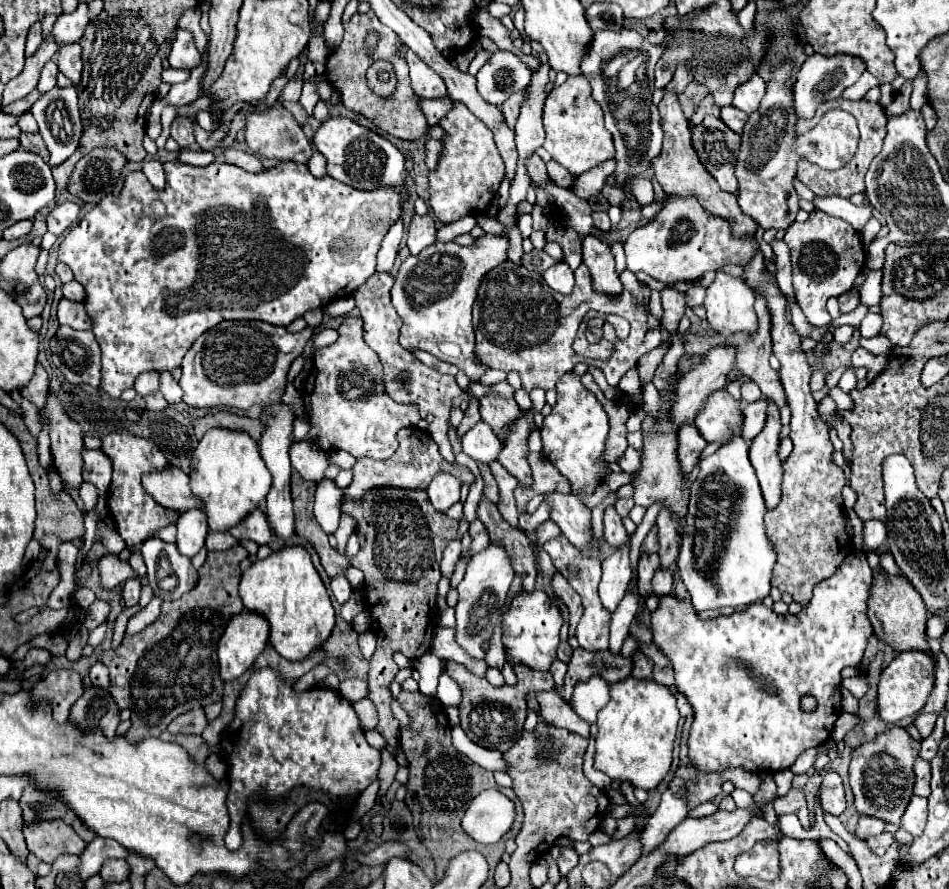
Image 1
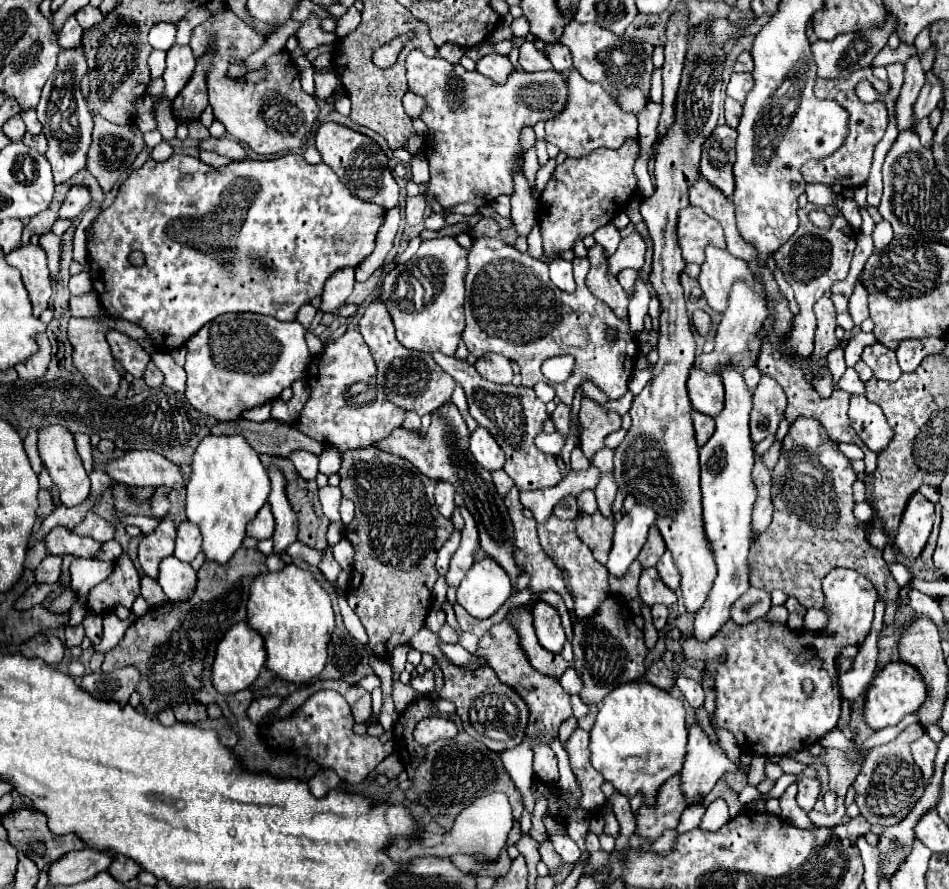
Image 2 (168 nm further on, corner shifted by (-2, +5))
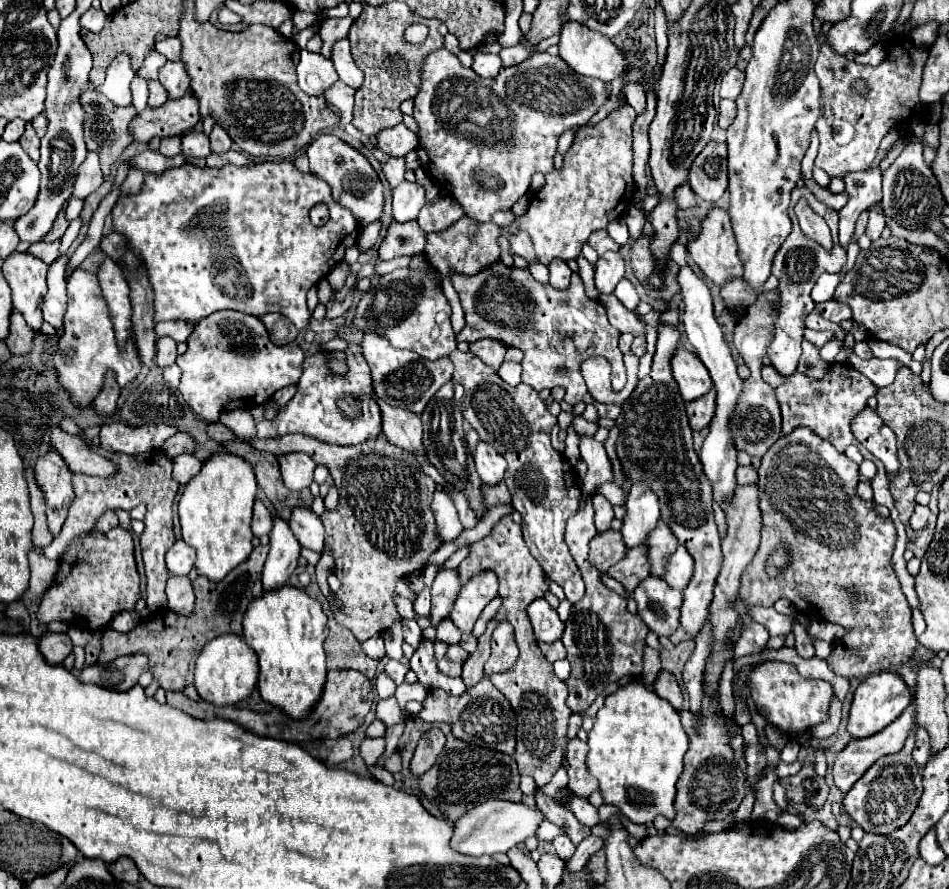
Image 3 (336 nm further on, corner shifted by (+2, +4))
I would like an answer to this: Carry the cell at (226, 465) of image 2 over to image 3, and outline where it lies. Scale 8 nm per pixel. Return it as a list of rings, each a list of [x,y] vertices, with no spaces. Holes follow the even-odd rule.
[[[214,453],[202,463],[200,473],[186,485],[180,503],[180,527],[182,539],[178,539],[166,553],[166,567],[172,575],[188,575],[194,567],[196,549],[196,569],[208,579],[220,581],[238,563],[248,559],[252,553],[252,505],[256,501],[258,479],[254,469],[232,453]]]

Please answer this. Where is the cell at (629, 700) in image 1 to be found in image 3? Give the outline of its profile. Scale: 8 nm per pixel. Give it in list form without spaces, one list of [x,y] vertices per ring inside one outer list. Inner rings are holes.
[[[630,683],[620,687],[616,693],[610,693],[604,699],[596,715],[596,723],[588,733],[588,771],[600,781],[600,793],[604,803],[612,803],[620,807],[620,811],[634,823],[652,823],[656,815],[666,815],[672,819],[674,815],[674,795],[676,781],[682,773],[682,759],[688,751],[688,735],[680,723],[680,713],[664,699],[660,699],[654,691],[646,689],[640,683]]]

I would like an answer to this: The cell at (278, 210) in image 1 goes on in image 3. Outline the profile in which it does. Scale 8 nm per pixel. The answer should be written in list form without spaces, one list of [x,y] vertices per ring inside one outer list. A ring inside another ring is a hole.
[[[276,161],[276,163],[252,163],[246,167],[234,167],[234,165],[226,165],[222,169],[212,169],[212,167],[196,167],[192,163],[184,163],[180,167],[168,169],[164,173],[146,173],[144,183],[140,193],[134,195],[122,195],[118,199],[118,203],[112,209],[112,231],[120,233],[126,237],[126,245],[128,249],[142,261],[142,265],[146,267],[146,275],[148,281],[152,285],[154,291],[154,323],[160,321],[194,321],[198,323],[200,319],[212,315],[214,311],[222,311],[222,309],[236,309],[248,315],[268,315],[268,313],[280,313],[284,315],[288,321],[292,321],[296,325],[296,329],[306,329],[308,321],[310,321],[310,313],[306,307],[306,293],[322,279],[330,273],[332,267],[336,267],[344,255],[348,247],[354,247],[360,235],[360,223],[358,219],[344,207],[340,207],[340,203],[336,203],[330,195],[328,183],[324,183],[324,179],[320,179],[314,173],[302,173],[294,167],[292,161]],[[316,203],[326,203],[330,209],[330,219],[326,225],[322,227],[314,227],[310,223],[308,211],[316,205]]]

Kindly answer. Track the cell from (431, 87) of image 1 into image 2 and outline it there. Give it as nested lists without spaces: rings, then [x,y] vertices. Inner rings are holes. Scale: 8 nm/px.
[[[420,50],[408,54],[406,70],[410,90],[426,102],[420,118],[428,126],[424,142],[424,154],[430,164],[428,190],[446,208],[456,202],[484,206],[500,194],[512,196],[514,158],[516,154],[524,158],[520,130],[524,126],[534,126],[536,122],[546,122],[546,118],[556,118],[556,114],[564,110],[564,98],[568,98],[564,74],[556,70],[514,70],[508,76],[508,82],[500,86],[476,70],[468,72],[440,56],[428,58]]]

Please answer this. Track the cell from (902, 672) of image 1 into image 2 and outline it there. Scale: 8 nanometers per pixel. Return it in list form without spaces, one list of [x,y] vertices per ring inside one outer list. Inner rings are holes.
[[[904,662],[886,664],[878,672],[878,676],[872,680],[872,684],[870,684],[868,692],[866,692],[864,722],[872,730],[894,726],[894,724],[898,724],[902,720],[902,716],[916,712],[924,700],[926,700],[926,686],[924,686],[924,680],[920,678],[918,670],[914,670],[912,666],[908,666]]]

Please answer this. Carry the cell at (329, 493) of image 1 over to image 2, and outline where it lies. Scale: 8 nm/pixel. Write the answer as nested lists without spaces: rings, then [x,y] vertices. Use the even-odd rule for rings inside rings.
[[[332,486],[320,488],[320,504],[322,504],[324,516],[326,516],[330,522],[340,520],[340,514],[338,514],[340,500],[342,500],[342,492],[340,492],[338,488],[332,488]]]

